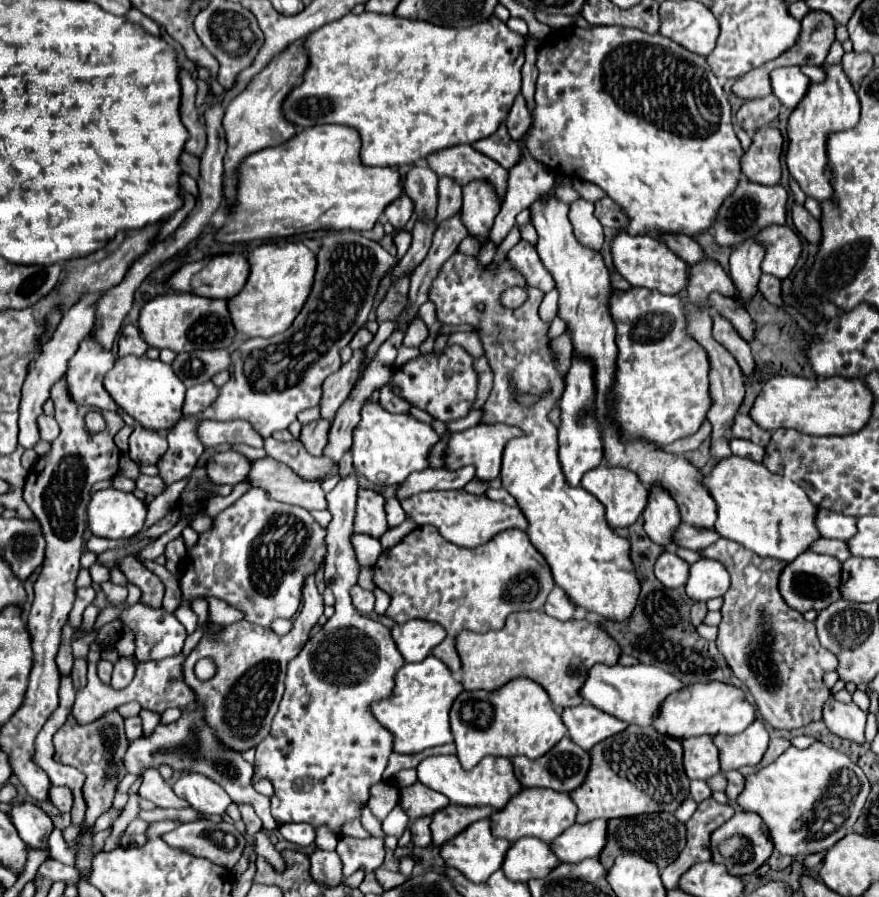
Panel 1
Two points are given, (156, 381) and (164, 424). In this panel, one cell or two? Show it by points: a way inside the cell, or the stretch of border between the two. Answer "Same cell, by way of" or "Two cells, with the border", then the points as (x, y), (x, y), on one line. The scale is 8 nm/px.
Same cell, by way of (153, 419)

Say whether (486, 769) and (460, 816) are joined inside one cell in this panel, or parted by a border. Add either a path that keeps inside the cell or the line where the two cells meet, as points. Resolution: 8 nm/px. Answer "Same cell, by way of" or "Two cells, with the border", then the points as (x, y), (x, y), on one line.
Two cells, with the border (451, 804), (470, 807), (490, 806), (493, 807), (495, 810)

